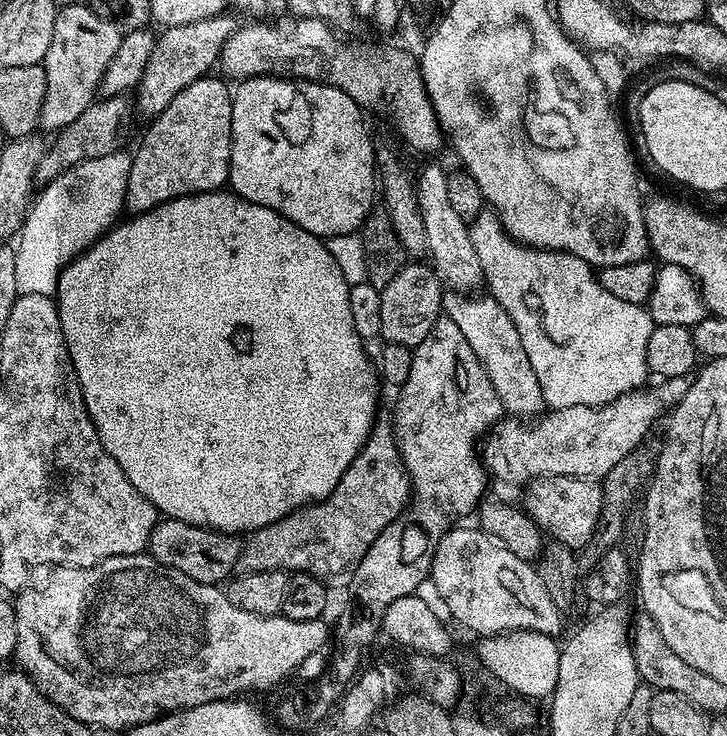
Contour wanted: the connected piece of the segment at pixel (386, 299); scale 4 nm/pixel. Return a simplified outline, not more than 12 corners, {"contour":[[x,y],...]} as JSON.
{"contour":[[405,263],[380,293],[381,339],[419,345],[439,319],[443,283]]}

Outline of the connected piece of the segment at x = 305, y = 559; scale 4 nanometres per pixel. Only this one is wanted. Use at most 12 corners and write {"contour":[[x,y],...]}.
{"contour":[[391,423],[330,495],[247,537],[244,572],[347,577],[409,507]]}

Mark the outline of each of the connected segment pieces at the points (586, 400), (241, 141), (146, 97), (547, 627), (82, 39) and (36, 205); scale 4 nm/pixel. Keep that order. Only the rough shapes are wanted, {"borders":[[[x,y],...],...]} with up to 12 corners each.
{"borders":[[[470,224],[549,409],[649,379],[643,304],[571,252]],[[278,76],[232,94],[231,191],[321,238],[378,196],[361,105]],[[237,17],[163,29],[134,89],[155,118],[217,67]],[[451,529],[430,577],[480,638],[553,638],[565,613],[529,561]],[[84,4],[57,11],[42,61],[41,129],[97,99],[121,25]],[[132,156],[45,183],[20,226],[19,295],[55,297],[60,270],[117,223]]]}

